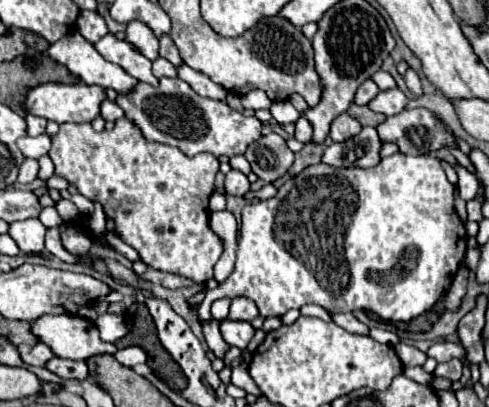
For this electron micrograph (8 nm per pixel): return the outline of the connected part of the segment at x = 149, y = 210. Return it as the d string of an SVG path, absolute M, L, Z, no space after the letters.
M125 117L115 123L111 131L97 133L91 123L61 125L53 137L53 149L49 157L55 163L55 173L75 183L79 193L87 199L97 199L105 215L115 219L119 237L139 251L141 259L159 271L177 273L197 283L205 283L213 277L213 267L223 253L223 243L209 227L209 197L215 191L215 175L219 173L219 161L215 155L199 153L195 157L183 155L179 149L159 143L149 143L141 137L137 127Z

